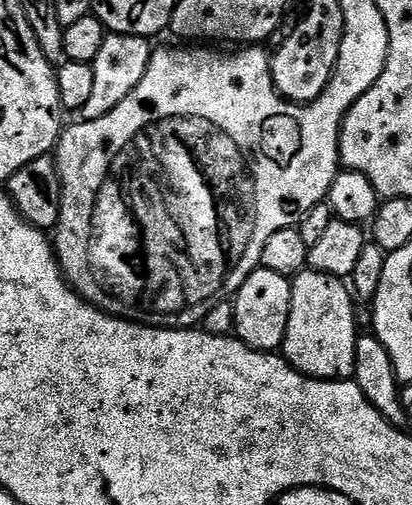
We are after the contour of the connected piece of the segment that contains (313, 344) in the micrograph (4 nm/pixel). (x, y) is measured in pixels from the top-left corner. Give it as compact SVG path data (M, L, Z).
M308 268L300 274L292 275L291 316L287 320L287 336L283 347L283 357L301 374L309 378L328 378L330 380L349 380L354 377L356 342L359 337L357 318L353 315L354 295L344 281L330 274L315 272Z

